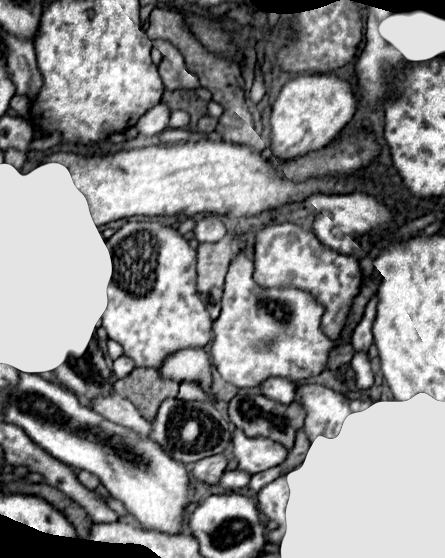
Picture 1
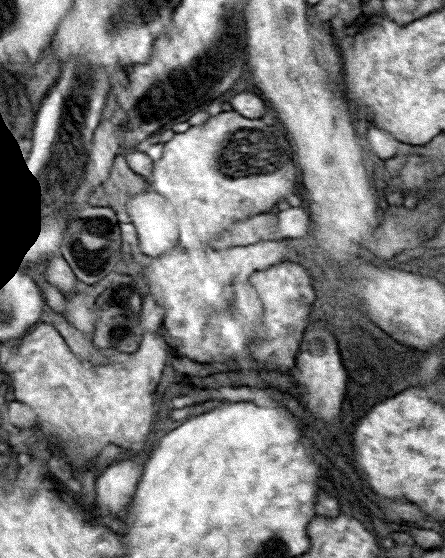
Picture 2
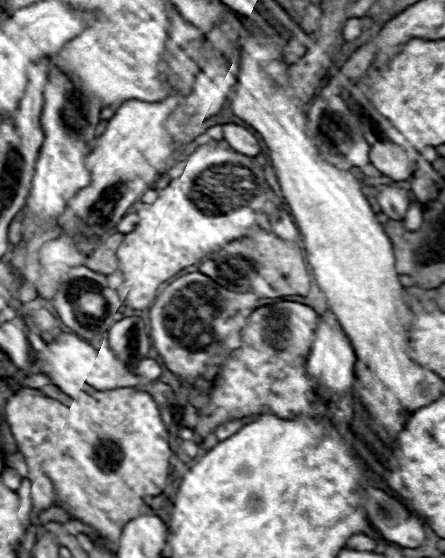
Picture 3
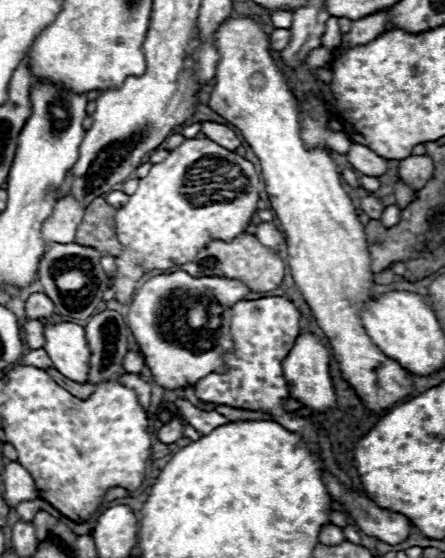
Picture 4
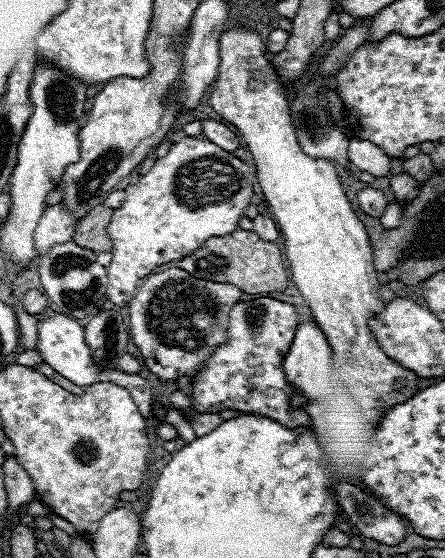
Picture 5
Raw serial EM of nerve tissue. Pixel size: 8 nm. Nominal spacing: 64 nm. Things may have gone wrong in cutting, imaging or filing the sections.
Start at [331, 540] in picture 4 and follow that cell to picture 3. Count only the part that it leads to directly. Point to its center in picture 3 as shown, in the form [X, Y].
[360, 541]

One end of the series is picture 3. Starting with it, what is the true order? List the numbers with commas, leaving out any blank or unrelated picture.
3, 5, 4, 1, 2

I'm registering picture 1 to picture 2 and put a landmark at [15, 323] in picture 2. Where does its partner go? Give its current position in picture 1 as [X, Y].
[253, 522]

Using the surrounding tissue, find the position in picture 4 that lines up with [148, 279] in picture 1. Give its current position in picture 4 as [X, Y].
[208, 199]

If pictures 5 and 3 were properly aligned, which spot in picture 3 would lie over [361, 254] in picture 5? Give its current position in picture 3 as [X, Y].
[383, 257]

